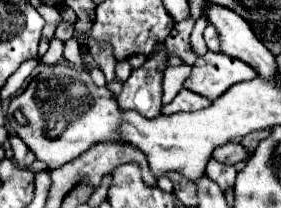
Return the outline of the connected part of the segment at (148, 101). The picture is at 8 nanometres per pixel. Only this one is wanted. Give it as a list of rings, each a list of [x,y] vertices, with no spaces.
[[[158,44],[154,56],[148,58],[140,68],[132,70],[130,78],[118,96],[118,104],[126,110],[132,108],[146,118],[156,118],[162,110],[162,78],[168,54],[164,44]]]

